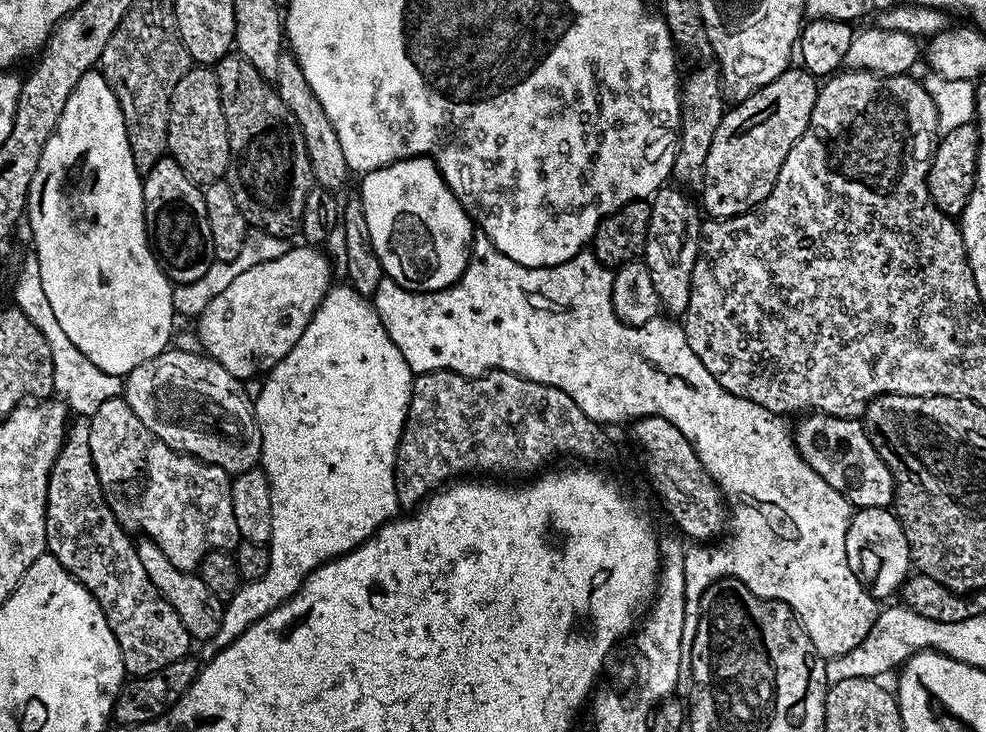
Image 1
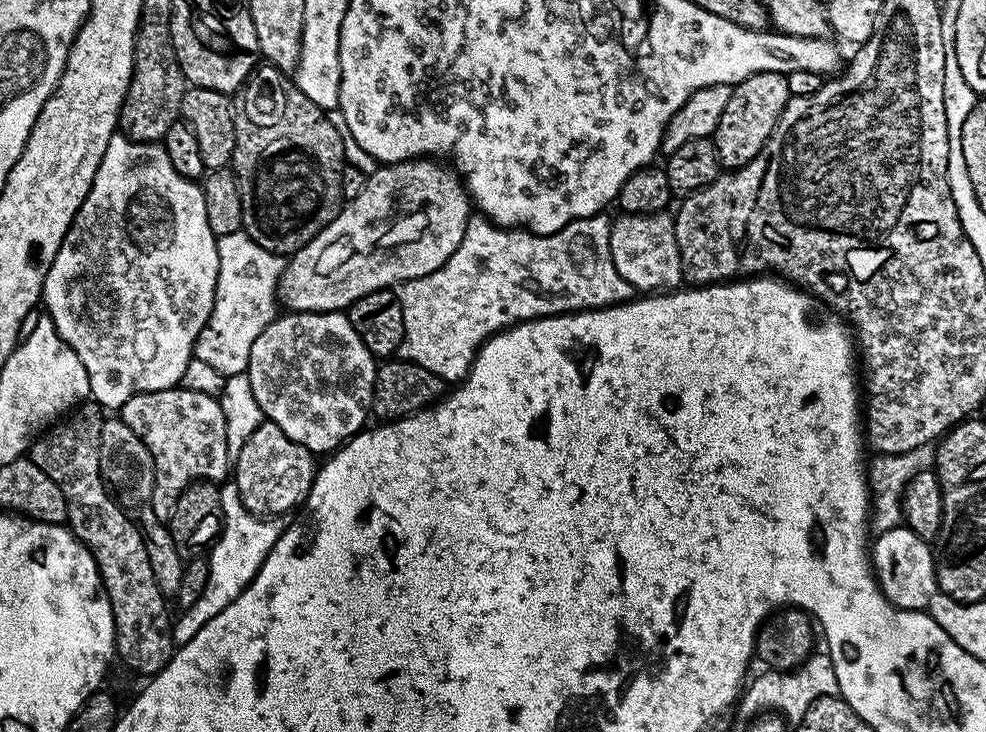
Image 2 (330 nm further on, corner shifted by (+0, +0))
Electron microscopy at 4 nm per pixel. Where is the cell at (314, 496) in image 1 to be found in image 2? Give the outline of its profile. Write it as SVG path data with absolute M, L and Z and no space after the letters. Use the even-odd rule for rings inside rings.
M224 486L220 488L220 497L222 498L222 510L224 511L224 529L220 531L220 536L216 543L212 545L207 553L208 577L206 578L206 590L202 590L202 598L194 602L194 606L183 609L175 617L172 625L172 639L177 645L190 642L210 618L222 614L246 586L258 574L262 562L270 554L274 542L283 534L286 527L285 521L280 518L261 518L254 513L246 511L240 501L240 495L235 486Z

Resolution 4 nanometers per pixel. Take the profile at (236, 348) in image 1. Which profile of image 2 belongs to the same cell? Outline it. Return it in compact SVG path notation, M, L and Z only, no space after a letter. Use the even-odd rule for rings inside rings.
M432 158L403 160L397 164L377 167L376 171L365 179L364 189L360 191L358 198L347 201L334 218L334 222L330 222L330 226L326 226L310 242L306 242L306 246L302 246L302 250L292 253L290 259L285 263L284 272L280 275L279 303L283 307L285 304L285 309L288 312L338 312L347 310L351 304L358 302L358 298L362 298L371 292L377 292L380 288L392 288L403 284L406 280L422 278L426 274L441 268L450 258L450 254L454 254L454 250L458 250L458 242L462 242L462 234L468 225L469 215L470 197L468 190L464 187L459 175L451 167L445 166Z

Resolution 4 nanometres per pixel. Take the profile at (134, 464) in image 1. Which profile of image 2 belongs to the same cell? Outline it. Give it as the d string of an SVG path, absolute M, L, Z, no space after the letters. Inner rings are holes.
M177 386L175 388L167 388L166 390L158 390L157 392L140 392L137 396L131 396L127 402L118 409L119 419L126 422L126 426L130 426L130 430L134 430L134 434L138 434L138 438L142 438L142 442L146 442L146 450L150 450L150 454L154 458L154 466L156 467L156 485L152 491L152 505L154 506L154 514L158 514L158 518L167 521L172 514L172 507L178 502L178 498L190 487L191 484L197 482L224 482L220 480L229 479L230 476L230 457L227 452L226 442L226 418L223 417L222 406L219 399L210 394L198 393L185 386Z

